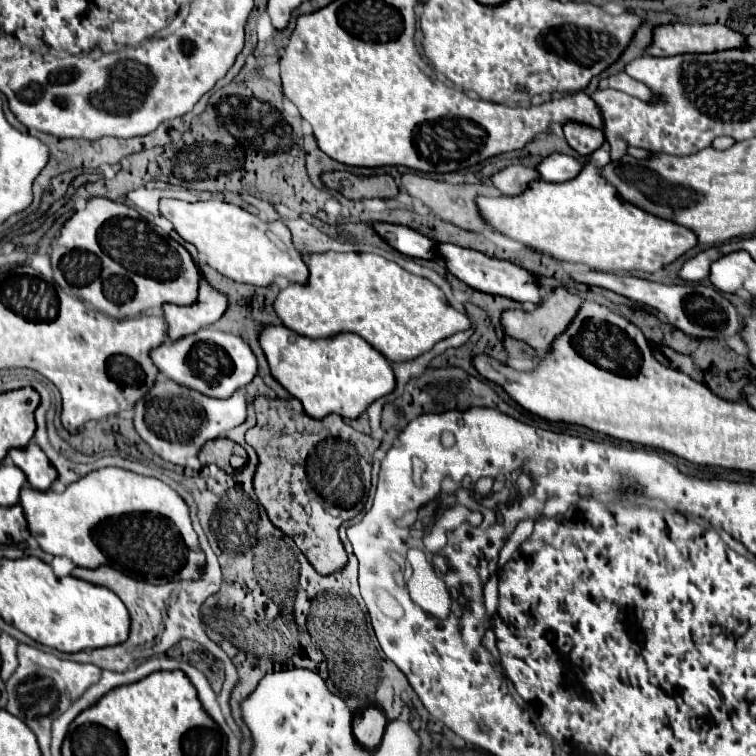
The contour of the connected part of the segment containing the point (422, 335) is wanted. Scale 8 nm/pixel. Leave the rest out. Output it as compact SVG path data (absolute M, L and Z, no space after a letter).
M313 253L305 259L311 277L307 285L291 283L275 301L285 327L311 339L345 331L357 333L379 349L389 361L411 361L433 349L435 343L473 327L465 313L449 305L443 291L393 261L373 253Z

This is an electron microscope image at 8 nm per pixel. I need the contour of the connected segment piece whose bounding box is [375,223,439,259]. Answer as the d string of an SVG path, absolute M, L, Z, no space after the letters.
M377 223L375 231L399 253L419 259L439 259L439 253L435 249L435 241L409 229L403 225L389 225L389 223Z

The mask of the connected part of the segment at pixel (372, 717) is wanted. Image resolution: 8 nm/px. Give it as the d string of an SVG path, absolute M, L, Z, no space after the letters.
M371 707L371 709L355 713L355 717L353 717L353 735L355 735L355 739L361 747L373 751L381 743L385 725L387 725L385 715L377 707Z

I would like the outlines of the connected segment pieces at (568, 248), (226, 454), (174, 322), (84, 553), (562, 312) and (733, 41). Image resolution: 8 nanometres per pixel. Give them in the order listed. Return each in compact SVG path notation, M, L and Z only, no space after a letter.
M605 141L593 153L583 171L571 181L533 181L527 193L517 197L479 197L479 211L499 233L559 261L585 263L599 271L637 269L655 273L697 245L695 231L655 217L633 203L623 201L617 189L601 175L601 169L611 161L609 151L610 145Z
M215 439L203 445L199 459L205 465L217 463L217 467L221 467L226 473L234 473L230 466L231 455L233 455L233 443L229 439Z
M203 279L197 303L187 307L167 303L163 309L169 323L169 337L176 341L219 321L219 317L223 317L223 313L227 311L227 297L223 297L223 293L217 293L217 289L211 289L209 281Z
M103 467L103 469L97 469L95 473L89 473L87 477L79 479L77 483L71 483L65 491L61 493L55 493L55 491L37 491L37 489L31 489L29 485L25 485L21 489L21 499L19 499L23 511L25 511L25 517L27 517L27 523L29 523L29 531L31 535L37 539L37 543L41 545L43 551L51 553L51 555L61 555L61 557L67 557L71 559L77 567L99 567L99 565L113 565L115 569L127 573L129 577L135 577L135 579L147 579L151 583L163 583L163 581L197 581L201 575L203 575L203 569L205 569L205 553L201 551L199 547L199 539L197 539L197 533L191 525L191 517L189 517L189 507L187 503L183 501L183 497L171 489L167 483L159 481L157 477L145 477L145 475L139 475L139 473L133 473L133 471L127 471L127 469L121 469L121 467Z
M555 289L551 295L545 297L545 301L535 311L505 311L501 319L503 331L513 339L521 339L529 343L535 351L549 353L555 337L559 337L561 329L575 319L575 313L579 313L579 307L581 307L581 299L575 293L567 289Z
M671 23L655 29L649 55L669 57L683 53L715 53L723 49L745 49L747 37L725 25Z

